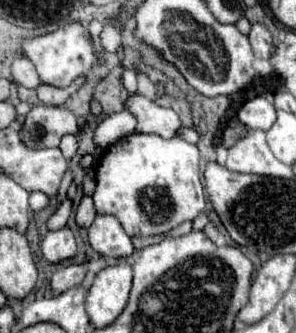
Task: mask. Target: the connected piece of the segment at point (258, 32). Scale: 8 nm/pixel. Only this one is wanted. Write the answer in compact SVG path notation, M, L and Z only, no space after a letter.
M253 24L249 32L249 42L257 58L269 58L273 52L273 38L271 32L263 24Z

